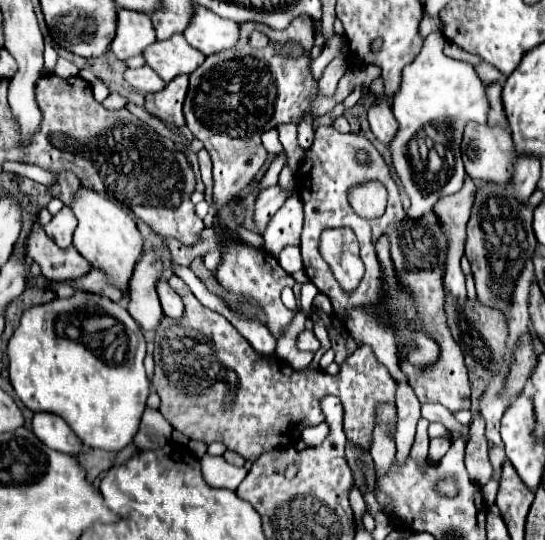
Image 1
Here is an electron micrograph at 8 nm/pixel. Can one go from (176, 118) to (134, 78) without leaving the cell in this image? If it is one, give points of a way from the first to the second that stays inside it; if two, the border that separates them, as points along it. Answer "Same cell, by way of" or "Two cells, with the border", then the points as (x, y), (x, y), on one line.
Two cells, with the border (144, 94), (159, 92), (167, 86), (167, 83)

